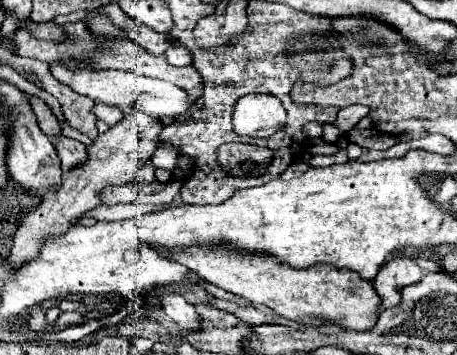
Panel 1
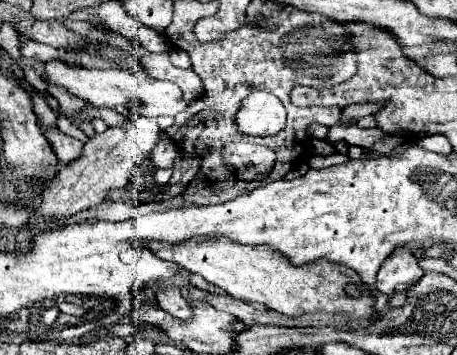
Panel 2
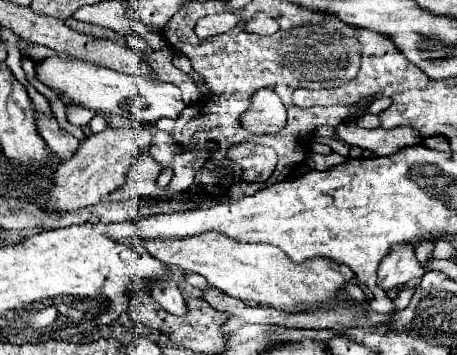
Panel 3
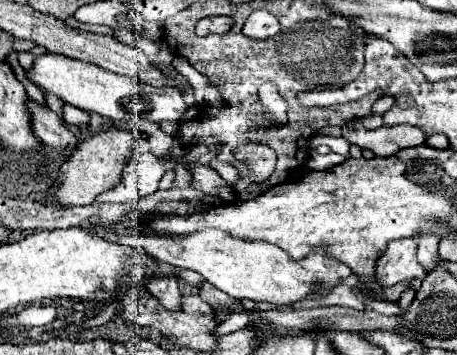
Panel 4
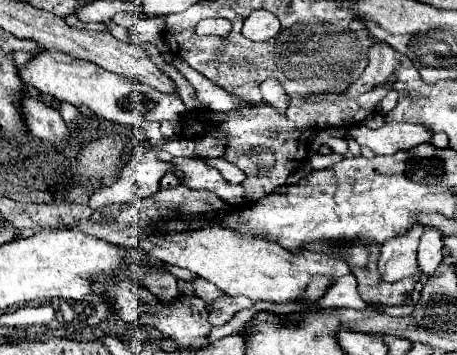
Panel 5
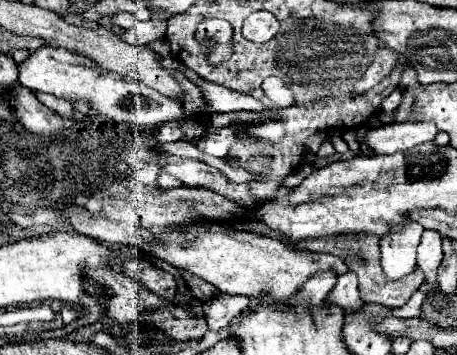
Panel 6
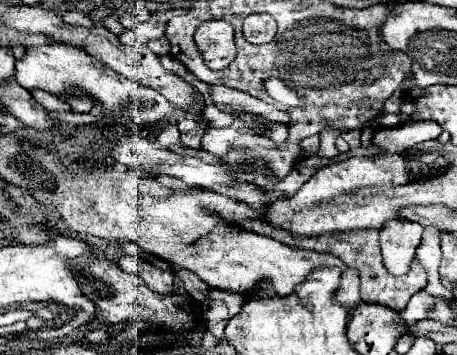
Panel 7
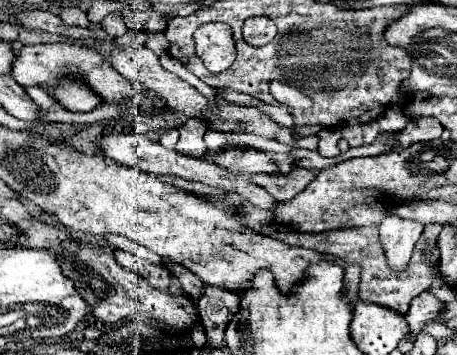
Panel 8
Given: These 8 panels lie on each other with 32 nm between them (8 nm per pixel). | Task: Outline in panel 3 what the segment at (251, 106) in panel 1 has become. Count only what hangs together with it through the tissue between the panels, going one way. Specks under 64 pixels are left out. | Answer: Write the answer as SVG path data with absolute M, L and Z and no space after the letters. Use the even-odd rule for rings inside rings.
M262 88L252 96L252 108L244 112L242 122L248 132L278 132L286 126L286 108L272 88Z

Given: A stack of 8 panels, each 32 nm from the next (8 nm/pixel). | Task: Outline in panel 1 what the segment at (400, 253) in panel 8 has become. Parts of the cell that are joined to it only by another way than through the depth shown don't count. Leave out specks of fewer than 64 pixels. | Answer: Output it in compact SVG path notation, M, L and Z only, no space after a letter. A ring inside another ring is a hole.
M398 252L394 260L386 262L374 280L374 288L384 302L384 308L398 306L402 300L402 288L416 284L422 276L424 270L416 264L416 260L412 260L406 254Z

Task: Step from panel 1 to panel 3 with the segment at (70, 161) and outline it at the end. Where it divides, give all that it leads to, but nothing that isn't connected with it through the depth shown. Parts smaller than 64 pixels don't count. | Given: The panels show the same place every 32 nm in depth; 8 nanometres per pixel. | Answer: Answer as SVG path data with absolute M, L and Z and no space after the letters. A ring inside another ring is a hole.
M36 112L36 128L40 136L44 138L44 142L48 144L48 148L56 152L62 160L68 160L70 156L74 156L74 152L80 146L80 142L72 134L68 134L66 130L58 126L56 116L46 116Z

